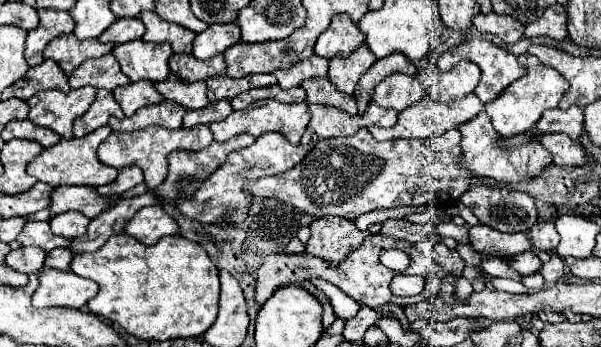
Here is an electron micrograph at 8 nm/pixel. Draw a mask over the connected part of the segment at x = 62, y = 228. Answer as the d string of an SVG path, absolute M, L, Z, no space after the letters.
M66 212L66 214L54 216L50 220L50 228L56 236L74 238L74 236L82 236L82 232L86 232L88 222L90 222L90 218L86 218L78 212Z

